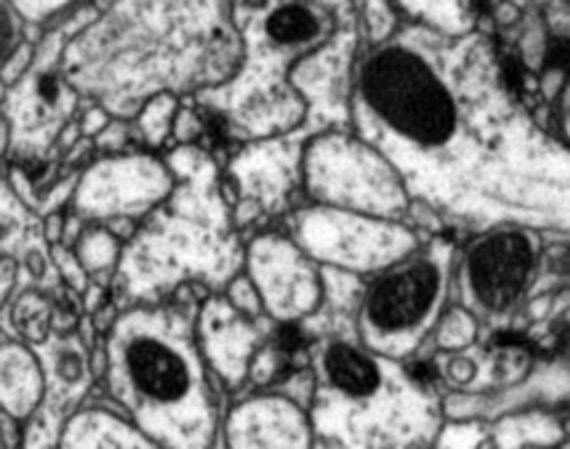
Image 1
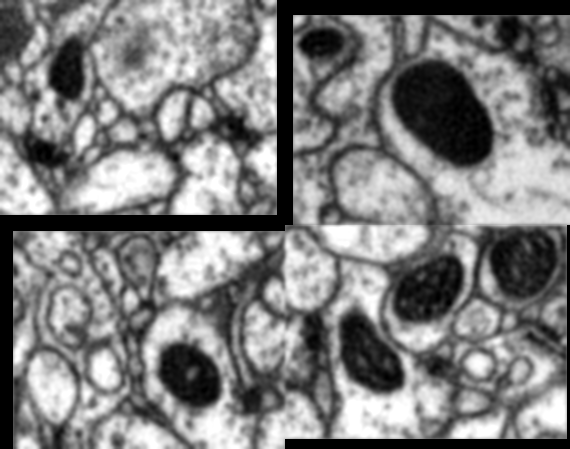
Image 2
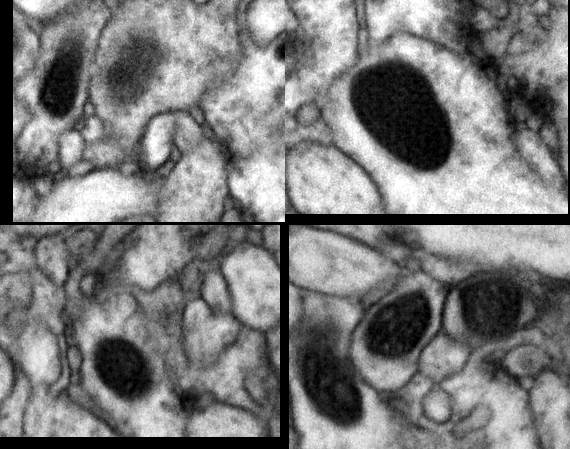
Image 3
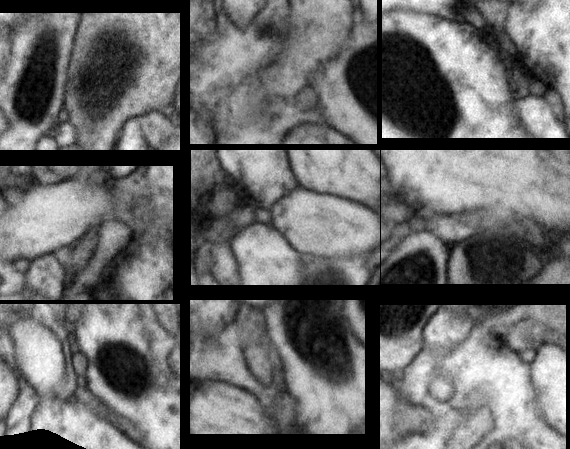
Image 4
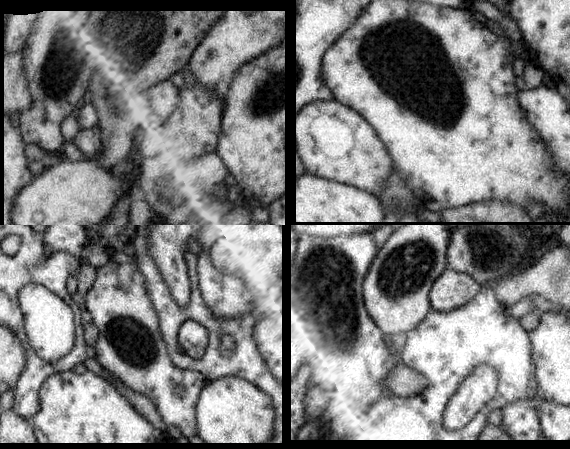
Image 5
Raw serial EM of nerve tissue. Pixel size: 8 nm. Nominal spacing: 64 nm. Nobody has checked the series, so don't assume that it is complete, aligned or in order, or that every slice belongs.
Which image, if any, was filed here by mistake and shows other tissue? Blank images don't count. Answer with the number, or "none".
none

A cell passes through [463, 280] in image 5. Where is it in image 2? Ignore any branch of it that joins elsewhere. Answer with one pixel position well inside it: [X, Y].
[478, 319]

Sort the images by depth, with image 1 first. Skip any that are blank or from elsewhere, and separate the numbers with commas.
1, 2, 3, 4, 5

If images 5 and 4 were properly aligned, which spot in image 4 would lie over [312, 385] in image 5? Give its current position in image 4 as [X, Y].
[287, 391]

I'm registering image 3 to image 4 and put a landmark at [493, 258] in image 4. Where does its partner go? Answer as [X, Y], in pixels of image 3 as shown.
[489, 302]

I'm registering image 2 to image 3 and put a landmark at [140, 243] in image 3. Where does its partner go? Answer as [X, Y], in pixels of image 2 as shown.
[195, 247]

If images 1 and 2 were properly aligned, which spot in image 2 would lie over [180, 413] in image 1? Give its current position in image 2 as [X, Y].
[216, 422]

